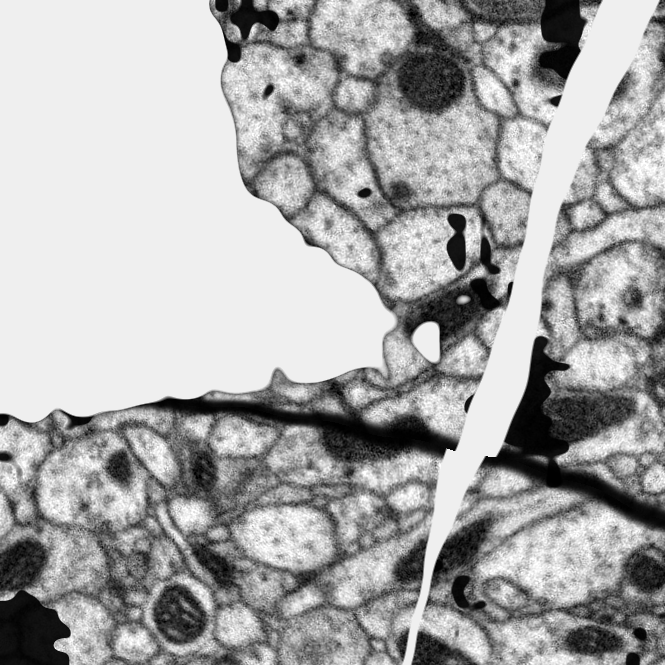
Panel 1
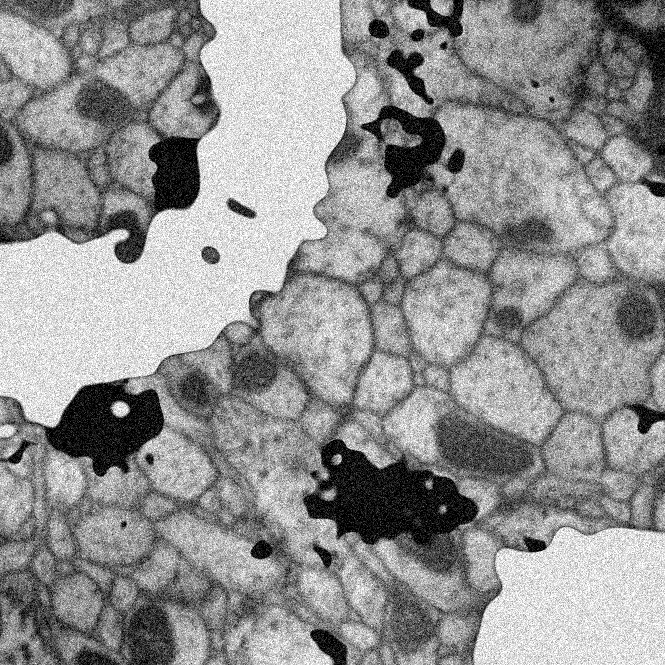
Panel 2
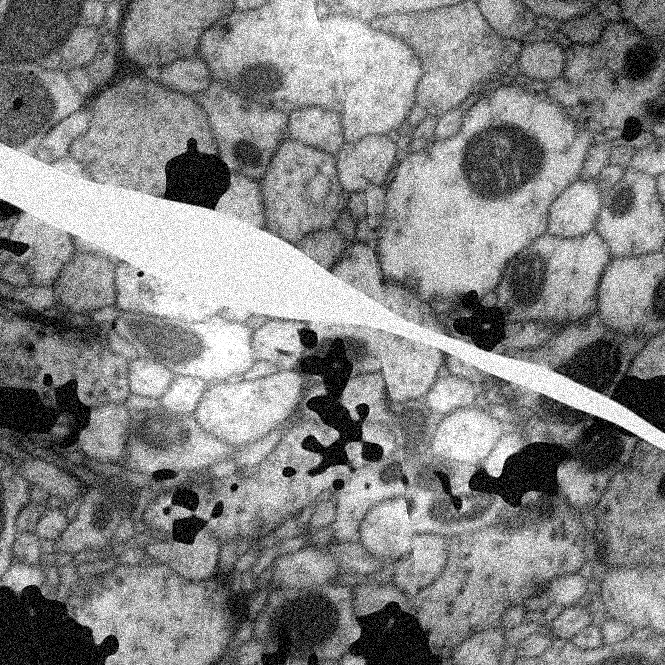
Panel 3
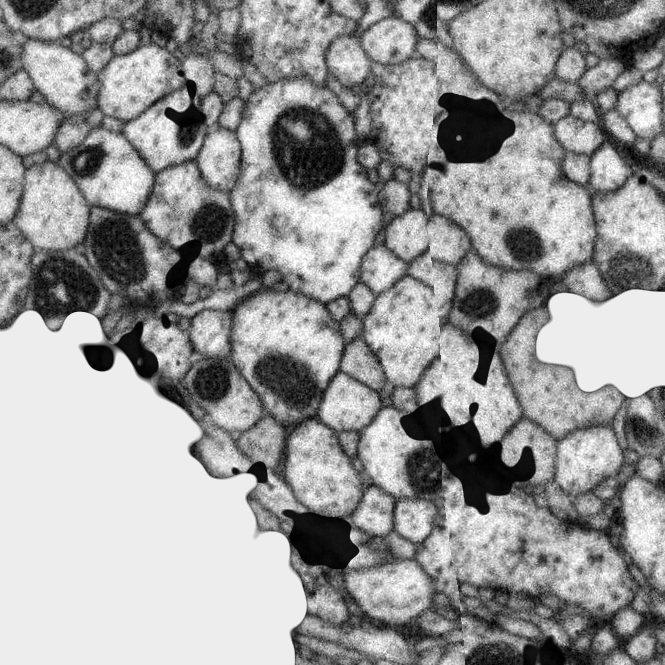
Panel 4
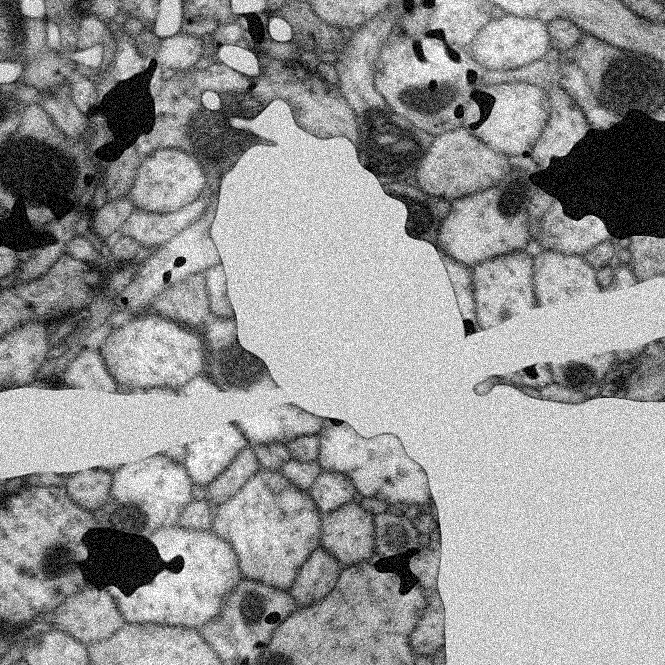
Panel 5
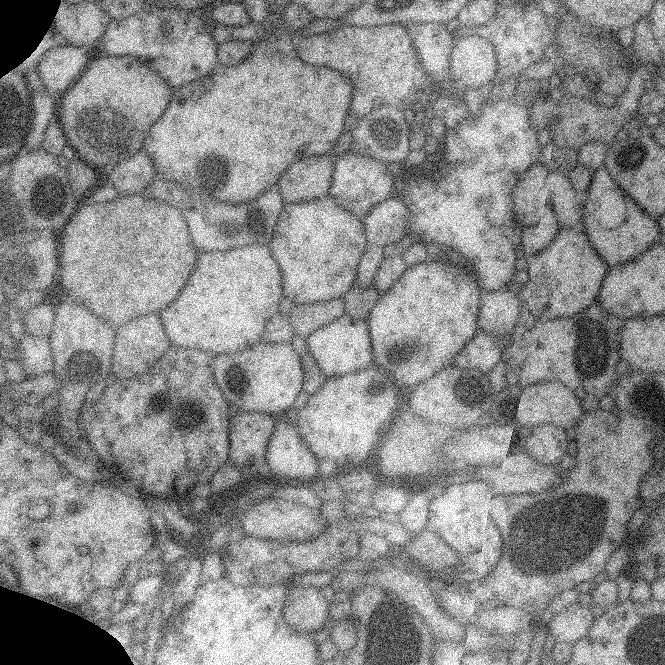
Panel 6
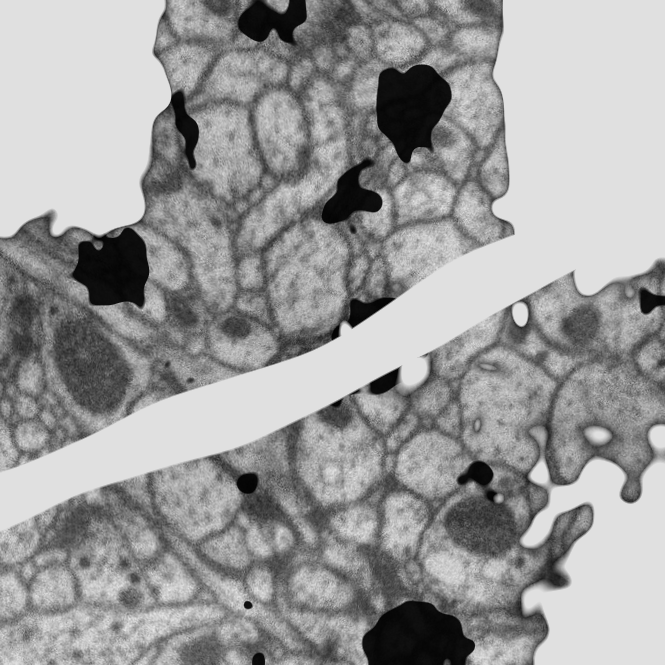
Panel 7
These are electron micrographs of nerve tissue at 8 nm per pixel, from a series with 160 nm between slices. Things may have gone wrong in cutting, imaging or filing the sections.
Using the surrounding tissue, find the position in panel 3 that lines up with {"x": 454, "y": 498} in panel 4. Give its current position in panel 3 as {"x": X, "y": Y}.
{"x": 116, "y": 367}

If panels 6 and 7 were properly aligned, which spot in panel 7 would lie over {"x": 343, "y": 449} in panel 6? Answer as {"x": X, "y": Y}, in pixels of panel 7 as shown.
{"x": 331, "y": 490}

